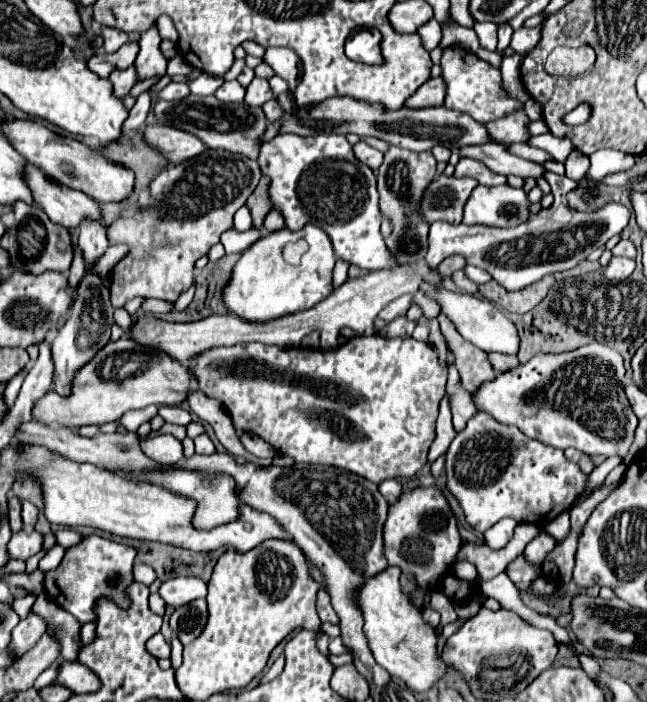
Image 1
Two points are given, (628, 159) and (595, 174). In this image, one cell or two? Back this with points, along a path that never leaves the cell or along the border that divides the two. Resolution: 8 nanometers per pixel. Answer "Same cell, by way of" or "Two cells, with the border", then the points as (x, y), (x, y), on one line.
Same cell, by way of (620, 164)

